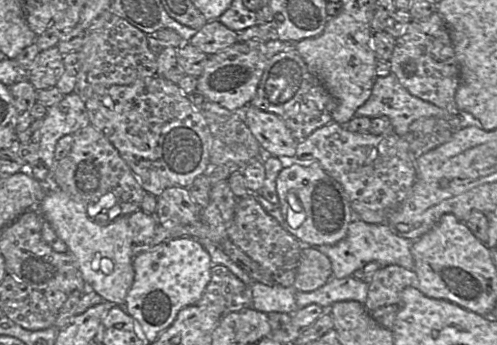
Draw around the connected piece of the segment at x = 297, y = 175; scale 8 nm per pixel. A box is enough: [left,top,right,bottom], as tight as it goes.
[276,159,354,245]

